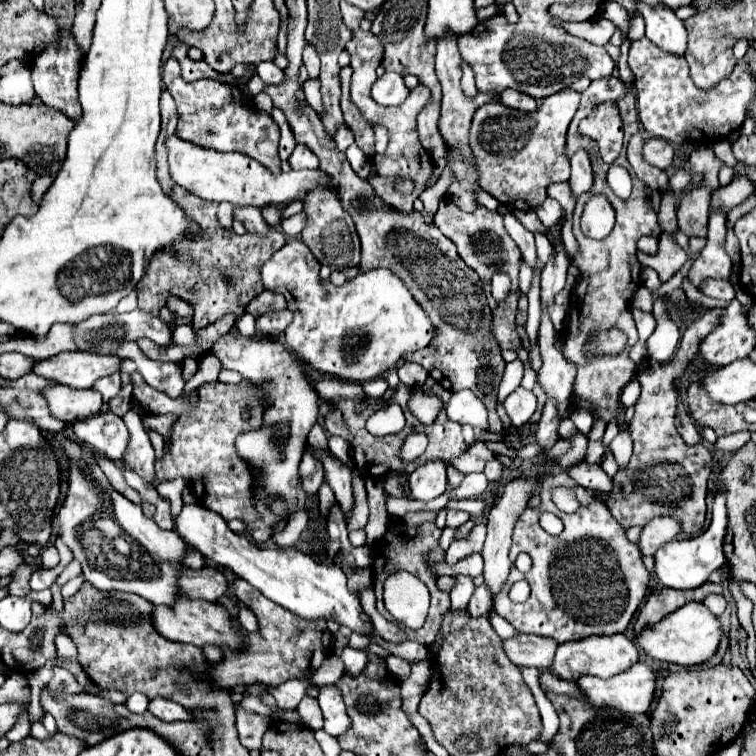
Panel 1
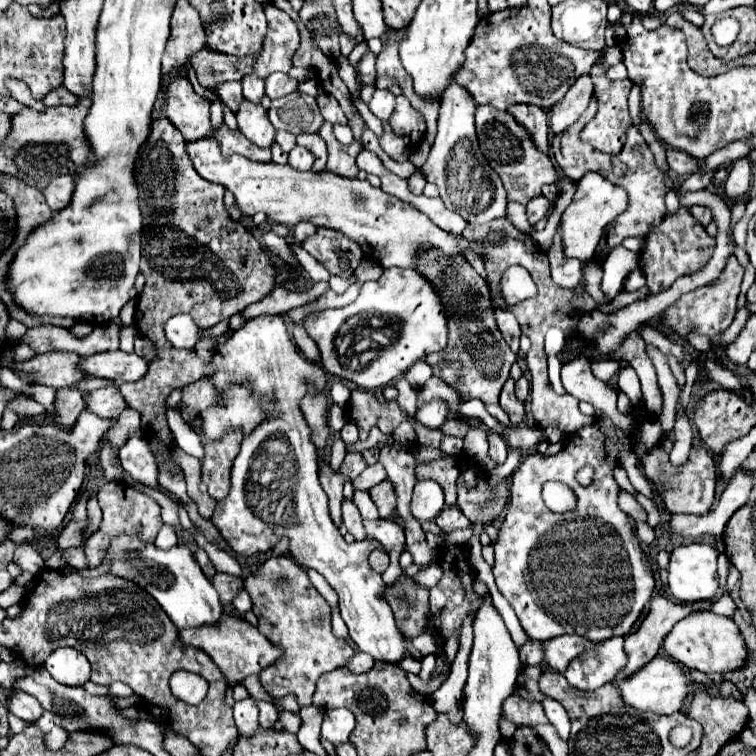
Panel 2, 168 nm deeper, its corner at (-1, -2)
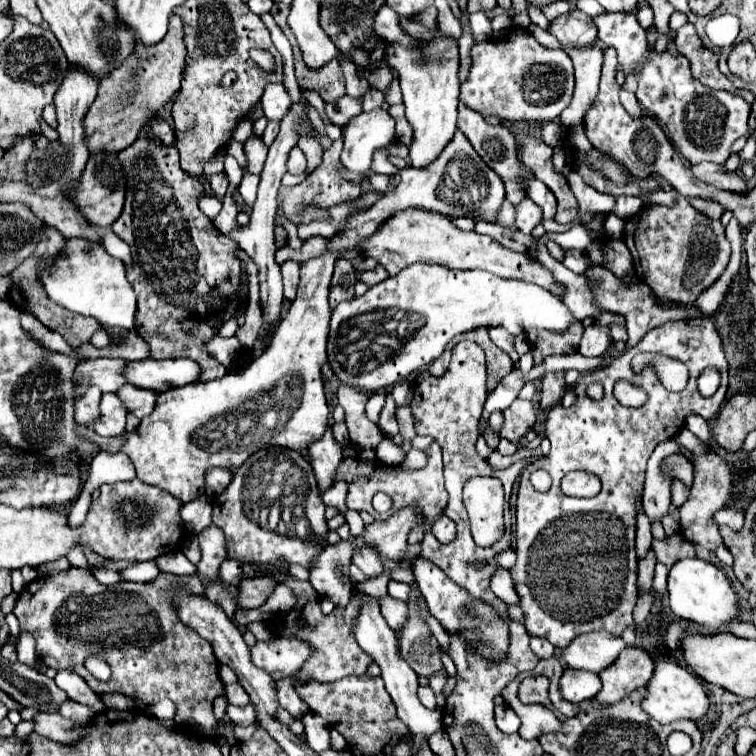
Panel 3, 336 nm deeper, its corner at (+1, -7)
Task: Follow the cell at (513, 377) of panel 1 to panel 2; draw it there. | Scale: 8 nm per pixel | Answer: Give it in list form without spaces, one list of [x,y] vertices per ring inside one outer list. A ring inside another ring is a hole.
[[[509,379],[501,391],[501,407],[509,415],[511,425],[521,425],[525,417],[525,405],[515,397],[515,383]]]

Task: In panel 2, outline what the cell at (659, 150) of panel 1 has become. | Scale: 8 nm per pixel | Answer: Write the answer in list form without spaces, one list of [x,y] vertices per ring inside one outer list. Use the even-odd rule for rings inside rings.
[[[667,149],[667,165],[671,171],[675,171],[677,175],[693,175],[701,169],[703,161],[701,159],[695,159],[683,151],[677,151],[677,149]]]

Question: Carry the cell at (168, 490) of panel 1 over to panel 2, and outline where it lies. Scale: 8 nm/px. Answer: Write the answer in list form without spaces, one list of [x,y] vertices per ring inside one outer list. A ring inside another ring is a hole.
[[[165,525],[165,527],[159,531],[159,535],[157,535],[155,547],[157,547],[157,549],[171,549],[171,547],[175,547],[175,545],[177,545],[177,535],[175,535],[173,527]]]

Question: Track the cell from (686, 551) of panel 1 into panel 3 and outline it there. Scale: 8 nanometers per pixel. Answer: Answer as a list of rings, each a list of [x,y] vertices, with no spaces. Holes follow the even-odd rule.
[[[683,558],[683,560],[675,562],[669,570],[667,592],[669,592],[669,602],[671,602],[673,614],[711,628],[711,632],[707,632],[707,634],[727,632],[727,624],[737,616],[735,592],[725,576],[725,572],[711,562],[705,562],[699,558]]]

